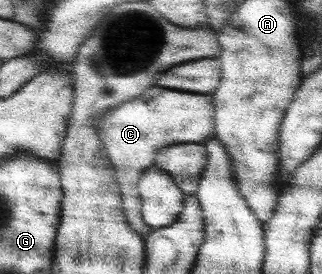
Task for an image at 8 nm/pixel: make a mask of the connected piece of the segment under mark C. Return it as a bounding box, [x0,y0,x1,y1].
[99,85,217,237]

